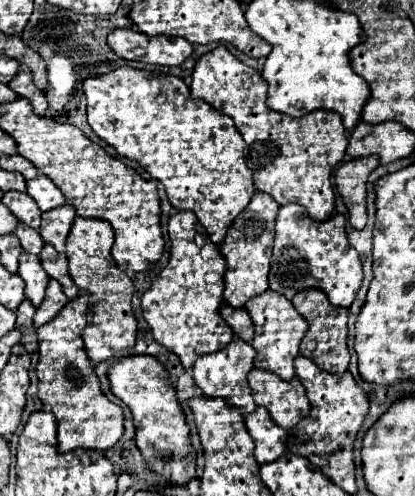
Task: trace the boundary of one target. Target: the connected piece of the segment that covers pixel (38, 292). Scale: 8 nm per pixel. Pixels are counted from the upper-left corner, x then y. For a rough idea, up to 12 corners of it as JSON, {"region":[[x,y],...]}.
{"region":[[20,255],[18,275],[26,297],[38,307],[50,277],[36,255]]}

